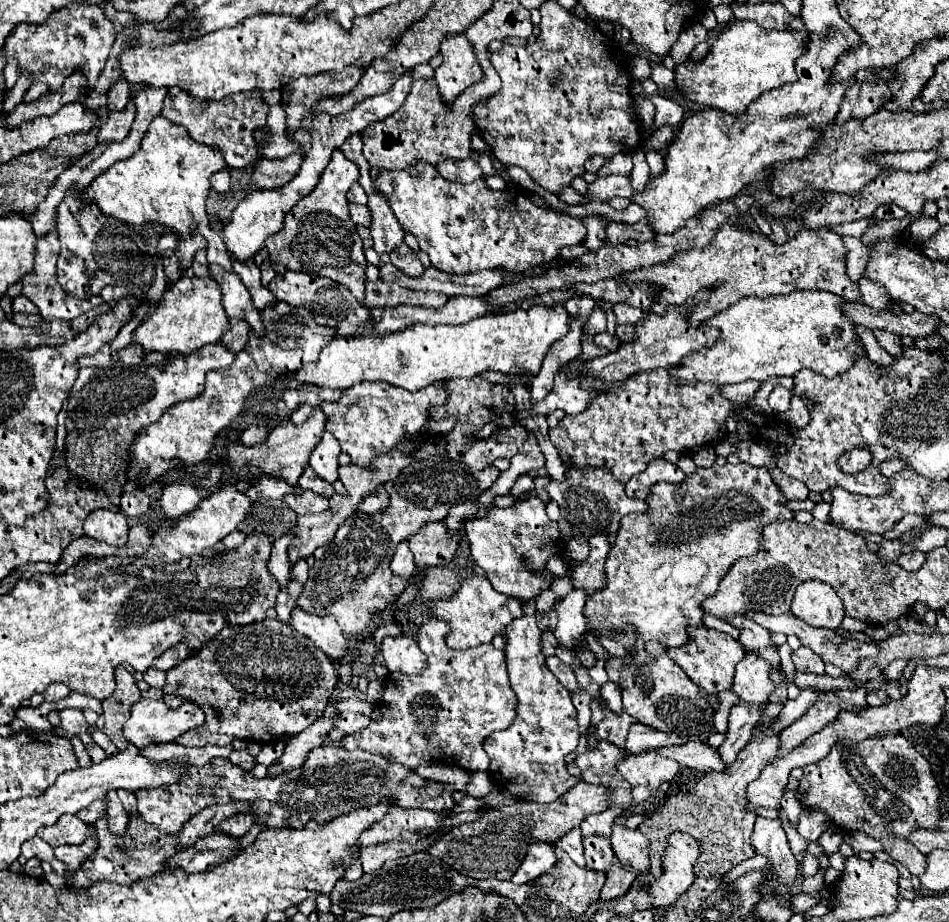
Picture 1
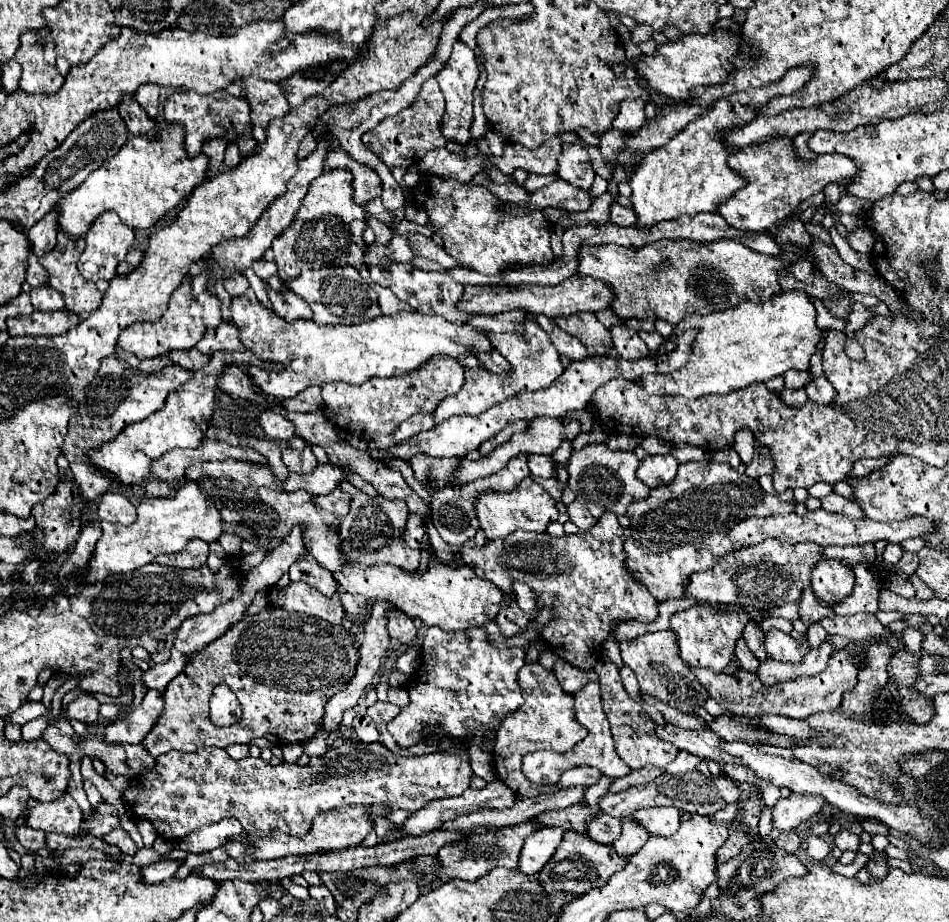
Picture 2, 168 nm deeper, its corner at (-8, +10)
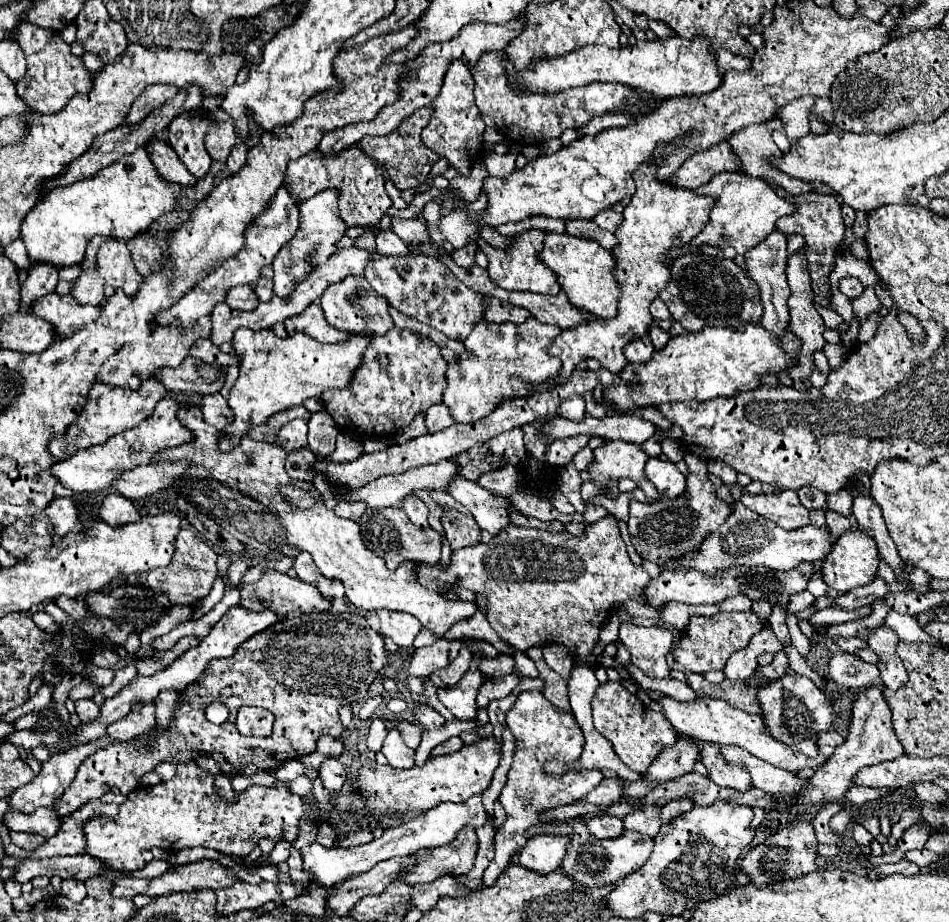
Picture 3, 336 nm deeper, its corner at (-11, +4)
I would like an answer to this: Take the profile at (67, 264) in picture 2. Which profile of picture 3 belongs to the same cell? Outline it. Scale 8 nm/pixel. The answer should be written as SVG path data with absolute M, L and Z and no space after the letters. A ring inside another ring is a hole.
M84 259L80 263L80 269L82 269L80 277L74 281L74 287L72 287L70 295L80 305L100 307L104 303L104 299L106 299L106 295L104 295L104 279L100 279L100 275L96 275L96 267L88 259Z

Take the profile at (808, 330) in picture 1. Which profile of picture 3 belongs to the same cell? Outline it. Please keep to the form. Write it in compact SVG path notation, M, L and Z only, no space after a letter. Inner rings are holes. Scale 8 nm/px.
M760 321L744 323L742 329L734 327L704 327L696 333L672 337L664 349L654 351L648 363L630 363L620 373L624 381L618 387L604 389L604 403L618 411L632 407L650 407L656 403L672 401L708 401L716 397L734 397L742 391L760 387L764 375L778 375L796 365L800 339L792 335L790 327L782 337L764 329Z

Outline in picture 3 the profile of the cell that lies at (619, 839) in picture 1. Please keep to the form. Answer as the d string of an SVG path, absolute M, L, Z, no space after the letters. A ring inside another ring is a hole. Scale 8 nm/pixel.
M676 799L676 801L668 803L668 807L664 807L660 811L660 821L662 821L662 825L668 825L672 819L676 819L678 815L682 815L682 813L686 813L690 809L692 809L692 803L688 799Z

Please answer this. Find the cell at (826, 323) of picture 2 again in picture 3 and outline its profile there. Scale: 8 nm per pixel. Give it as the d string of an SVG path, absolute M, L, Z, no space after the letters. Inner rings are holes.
M806 247L798 249L796 253L788 255L788 267L786 267L786 275L788 275L788 285L790 285L790 299L788 299L788 309L790 309L790 329L800 337L802 341L802 349L798 355L798 365L794 367L794 371L790 373L790 377L794 381L802 381L808 379L810 373L814 371L814 353L824 349L826 341L822 337L824 333L824 321L820 317L820 313L814 309L814 291L812 291L812 283L810 283L810 275L808 275L808 263L806 263Z

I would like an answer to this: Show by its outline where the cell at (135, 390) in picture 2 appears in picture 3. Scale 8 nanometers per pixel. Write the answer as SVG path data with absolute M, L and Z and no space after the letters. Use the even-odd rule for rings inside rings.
M148 379L140 385L140 389L128 389L128 387L114 387L114 385L102 385L102 383L96 383L92 387L92 391L88 393L88 403L86 407L82 409L80 413L80 419L78 419L78 435L74 435L74 425L68 427L66 431L66 437L64 439L58 439L58 441L52 441L52 449L48 447L48 451L52 451L52 457L56 459L66 459L70 457L74 451L80 451L80 449L88 449L92 445L100 445L104 441L108 441L112 435L118 435L122 431L128 431L132 427L136 427L138 423L146 421L156 403L166 395L166 387L164 383L160 383L158 379Z

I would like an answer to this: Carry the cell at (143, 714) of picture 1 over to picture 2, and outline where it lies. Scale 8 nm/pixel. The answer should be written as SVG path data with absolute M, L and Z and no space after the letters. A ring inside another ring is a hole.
M147 691L143 703L127 713L123 719L117 719L105 727L107 741L121 741L121 743L141 743L145 733L155 725L157 717L163 711L163 695L157 691Z

